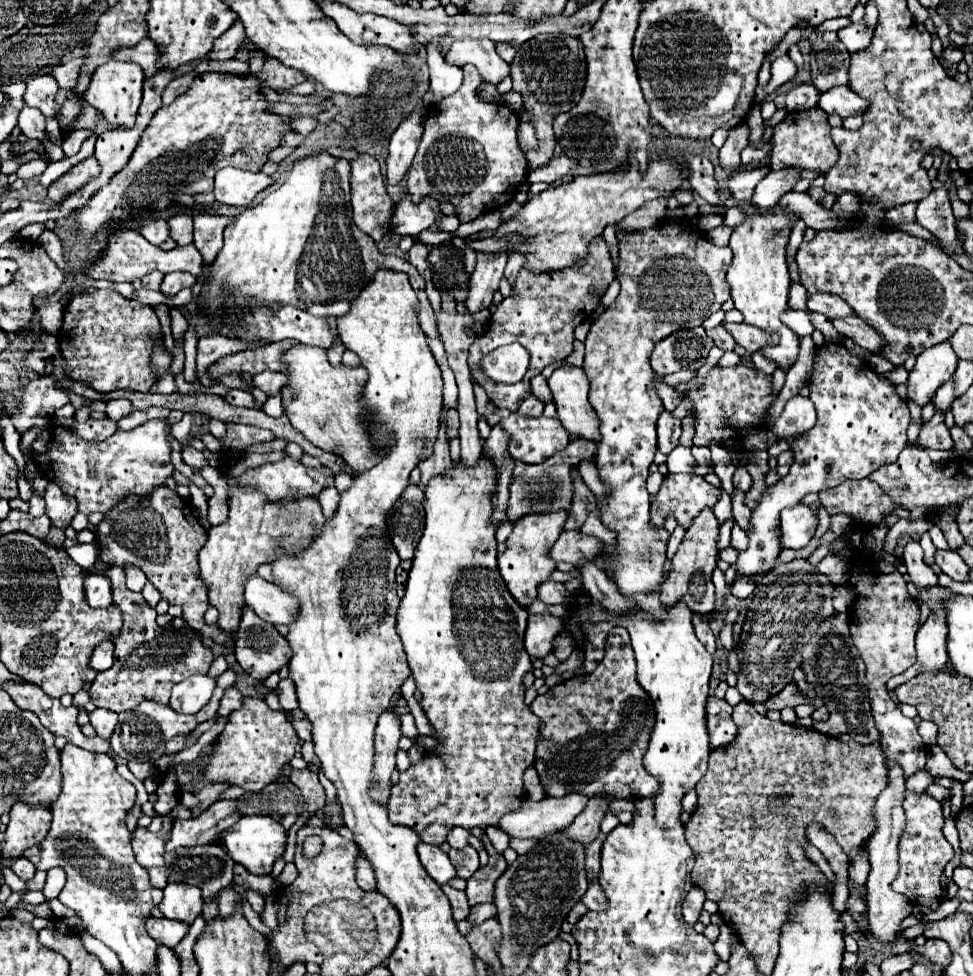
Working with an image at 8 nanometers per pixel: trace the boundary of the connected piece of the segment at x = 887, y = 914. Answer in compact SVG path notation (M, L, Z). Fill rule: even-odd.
M887 760L887 766L889 766L889 784L879 794L877 804L875 804L877 830L871 836L871 840L867 840L867 854L869 854L869 862L871 862L871 872L867 878L869 922L871 922L871 932L883 944L895 940L897 932L901 930L901 920L911 914L911 902L903 894L897 894L891 890L891 882L897 876L897 842L899 842L899 836L905 828L905 814L901 808L903 792L905 792L905 778L903 778L903 770L897 762Z

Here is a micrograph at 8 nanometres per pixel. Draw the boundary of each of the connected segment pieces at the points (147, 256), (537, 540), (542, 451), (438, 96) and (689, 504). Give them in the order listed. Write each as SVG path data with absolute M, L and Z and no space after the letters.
M123 230L123 232L109 236L109 246L107 246L105 258L101 256L97 260L97 264L87 272L87 276L97 278L97 280L111 280L111 282L133 282L133 280L143 278L145 274L149 274L153 270L159 270L163 274L183 270L183 272L189 272L193 276L199 276L201 268L203 268L201 254L193 244L177 246L177 248L167 252L167 250L161 250L159 246L153 246L151 242L147 242L141 234L137 234L133 230Z
M565 510L545 512L545 514L527 514L527 516L521 516L513 524L513 532L505 542L507 550L503 554L499 554L497 566L507 584L507 590L515 596L515 600L521 606L527 606L529 602L533 602L537 598L537 586L541 582L545 582L549 578L549 574L555 570L555 564L547 556L547 552L549 552L551 544L559 538L567 516L569 514Z
M511 412L499 420L499 426L509 432L509 454L525 464L539 464L569 444L559 418L523 418Z
M429 42L427 44L427 62L429 62L429 74L431 74L431 86L423 96L423 102L427 106L443 100L445 96L455 94L461 88L463 72L459 68L449 66L441 56L441 44Z
M667 474L663 480L661 490L657 496L651 498L651 524L653 526L663 526L663 520L667 514L673 514L677 522L685 528L689 528L691 520L705 508L705 506L715 506L719 500L719 488L707 484L701 476L697 474Z

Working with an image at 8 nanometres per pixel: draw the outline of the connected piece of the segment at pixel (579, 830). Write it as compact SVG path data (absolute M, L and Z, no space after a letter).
M591 798L587 808L575 818L575 822L563 830L563 834L583 846L591 844L595 836L599 834L599 822L607 810L607 800L603 798Z

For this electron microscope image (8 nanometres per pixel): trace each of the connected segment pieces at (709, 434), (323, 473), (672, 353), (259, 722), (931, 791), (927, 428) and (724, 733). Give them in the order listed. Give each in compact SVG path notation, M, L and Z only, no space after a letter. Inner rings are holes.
M737 364L733 368L711 368L711 372L697 380L693 378L689 384L687 398L695 402L695 436L693 444L697 446L709 446L709 444L725 444L733 442L735 430L751 430L751 428L763 428L767 408L773 402L771 394L771 376L761 374L759 370ZM699 386L703 386L699 390ZM733 428L733 430L727 430Z
M285 458L275 464L263 464L255 470L247 470L247 474L237 480L259 488L269 496L269 500L281 500L283 496L317 496L333 482L333 472L329 468L309 470L301 462Z
M679 330L677 334L671 334L659 340L659 344L655 344L651 352L651 368L661 376L685 368L697 370L705 364L711 348L713 340L707 334L693 334L693 330Z
M247 696L243 706L231 712L225 730L217 736L219 746L203 774L211 782L229 782L249 792L259 792L263 786L283 776L283 764L293 758L297 740L295 728L285 718L285 712L271 710L263 698Z
M931 784L930 786L927 787L926 792L930 795L933 796L936 800L939 800L941 803L944 800L949 799L951 796L951 791L948 788L944 788L940 785L937 784Z
M935 410L935 416L923 424L919 438L915 442L921 448L935 448L935 450L949 450L953 448L953 440L949 436L949 428L945 426L945 414Z
M709 696L709 700L707 700L707 732L711 738L711 742L709 742L711 750L723 748L735 740L737 724L733 722L731 712L733 712L733 706L727 700Z

